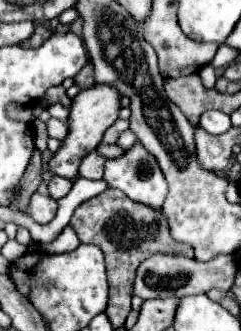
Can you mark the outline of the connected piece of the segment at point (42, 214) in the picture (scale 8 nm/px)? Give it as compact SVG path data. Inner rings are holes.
M35 192L31 196L29 212L31 212L31 218L35 222L49 224L55 218L55 212L57 212L57 200L53 200L51 196L41 196L39 192Z

